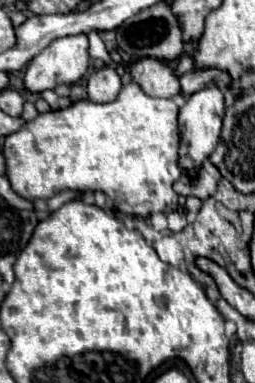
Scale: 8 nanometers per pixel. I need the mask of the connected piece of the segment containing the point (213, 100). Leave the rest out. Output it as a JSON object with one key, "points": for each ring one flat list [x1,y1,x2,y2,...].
{"points":[[207,86,195,94,191,94,185,102,185,106,179,110,179,134,181,134,181,146,179,146,179,164,183,172,189,178,197,176,197,170,203,166,203,162,211,156,215,150,215,144,219,142,221,132,221,120,225,114,223,104,223,92,217,86]]}

